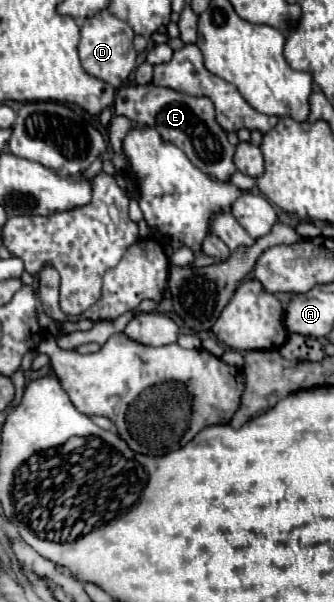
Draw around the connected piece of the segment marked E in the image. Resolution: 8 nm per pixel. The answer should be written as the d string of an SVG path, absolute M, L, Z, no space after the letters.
M149 85L121 87L115 97L115 115L123 115L139 127L153 127L163 141L183 149L195 167L215 179L227 181L235 173L233 153L235 147L227 141L227 133L215 121L215 107L207 97L189 97L173 89Z

